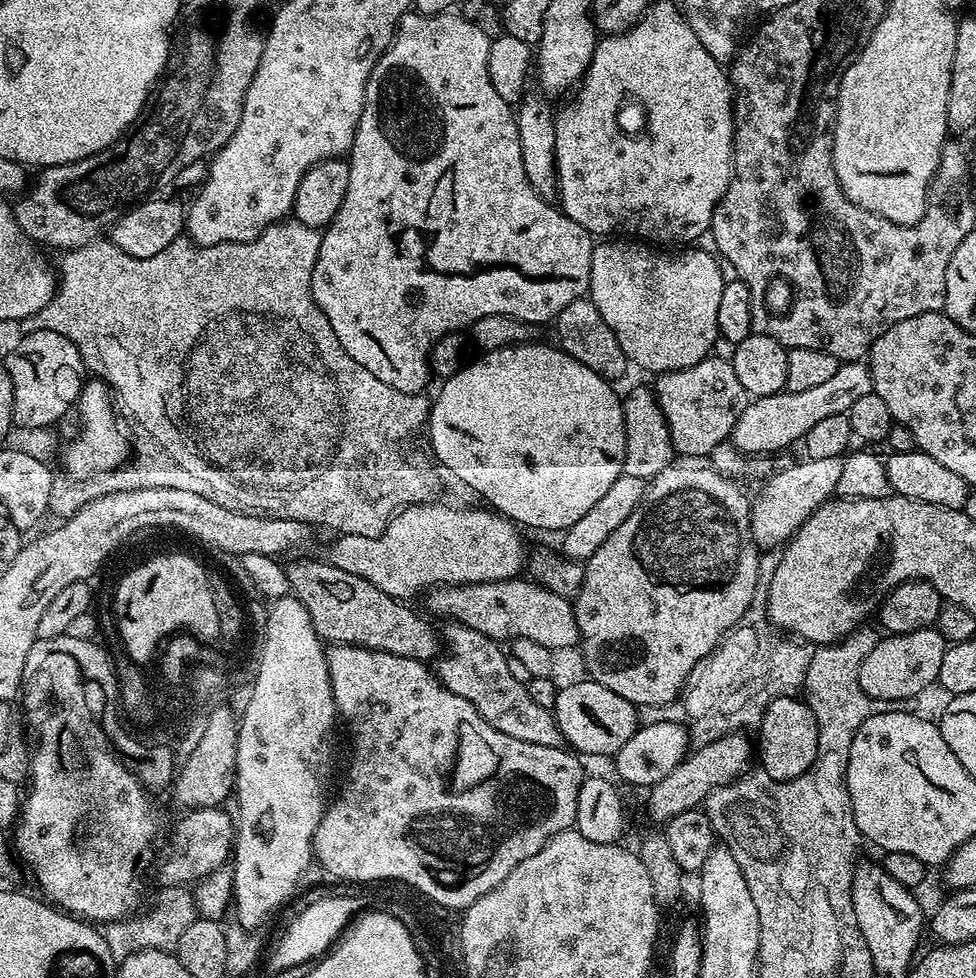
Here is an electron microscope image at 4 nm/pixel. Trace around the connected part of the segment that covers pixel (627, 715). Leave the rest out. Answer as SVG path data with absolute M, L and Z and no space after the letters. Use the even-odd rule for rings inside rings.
M580 678L577 684L568 684L556 693L556 706L554 715L558 722L558 730L564 736L564 744L577 753L588 756L611 757L636 732L638 721L636 721L637 705L626 702L614 690L606 690L597 680L591 678Z

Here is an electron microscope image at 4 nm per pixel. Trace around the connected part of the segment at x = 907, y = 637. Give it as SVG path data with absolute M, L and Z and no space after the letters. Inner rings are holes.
M935 626L897 636L885 635L862 660L858 682L871 699L914 698L930 683L939 681L945 647L946 641Z

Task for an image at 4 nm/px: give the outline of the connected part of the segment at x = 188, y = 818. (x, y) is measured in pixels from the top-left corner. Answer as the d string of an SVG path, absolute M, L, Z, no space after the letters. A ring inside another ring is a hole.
M223 807L194 808L184 814L176 828L176 837L169 842L168 853L160 864L161 885L188 886L204 880L229 863L234 852L234 820L224 811Z

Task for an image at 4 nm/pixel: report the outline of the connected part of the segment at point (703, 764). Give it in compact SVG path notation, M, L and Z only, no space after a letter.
M743 731L732 732L726 737L718 738L717 741L709 745L702 745L695 750L689 751L684 757L684 761L662 782L653 784L648 796L648 816L652 820L666 822L678 814L690 810L691 808L700 808L704 799L716 788L726 786L734 782L739 776L749 771L751 762L754 760L754 744L747 740Z

